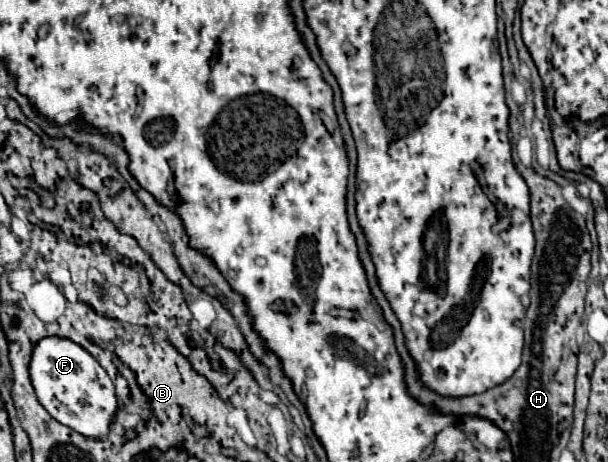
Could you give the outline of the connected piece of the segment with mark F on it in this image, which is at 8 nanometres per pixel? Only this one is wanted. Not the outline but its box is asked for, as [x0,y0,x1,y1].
[29,337,117,437]

